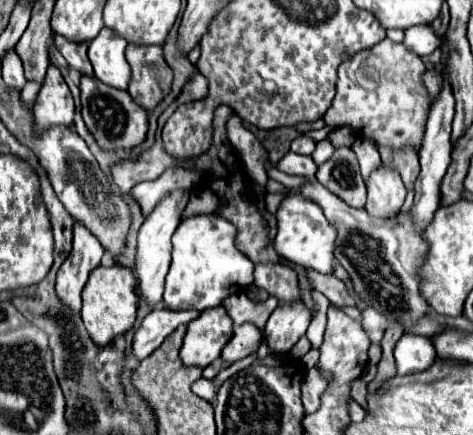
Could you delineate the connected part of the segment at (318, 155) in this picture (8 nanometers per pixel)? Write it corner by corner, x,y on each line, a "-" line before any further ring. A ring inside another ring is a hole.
328,136
324,138
324,140
320,140
318,142
318,146
316,146
316,150
314,150
314,160
316,160
316,164
322,164
322,162
326,162
330,156
332,156
332,152
334,152
334,146
330,144
330,140
328,140

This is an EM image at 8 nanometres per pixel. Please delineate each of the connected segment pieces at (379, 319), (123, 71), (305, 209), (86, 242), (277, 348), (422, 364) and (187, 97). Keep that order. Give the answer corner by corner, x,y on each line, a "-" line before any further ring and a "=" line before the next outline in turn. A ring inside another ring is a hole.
368,306
362,312
362,326
364,326
370,342
372,344
380,344
384,332
388,328
388,320
384,316
380,316
380,312
376,312
372,306
=
102,28
100,34
90,42
88,58
94,66
94,74
100,82
126,90
130,80
130,68
128,60
124,56
128,42
118,36
116,32
=
290,192
282,200
276,212
276,218
278,218
278,234
274,238
274,250
292,264
300,264
300,266
318,270
322,274
332,274
336,230
326,220
322,208
316,202
300,196
298,192
=
74,224
74,248
56,276
56,296
72,312
80,312
80,292
88,274
100,266
104,248
82,224
=
304,304
278,306
266,322
264,338
274,354
286,354
306,334
312,316
=
404,334
394,348
398,376
410,376
428,370
436,360
432,340
418,334
=
194,74
186,84
182,94
176,98
176,104
192,102
192,100
204,100
208,96
208,80
202,74

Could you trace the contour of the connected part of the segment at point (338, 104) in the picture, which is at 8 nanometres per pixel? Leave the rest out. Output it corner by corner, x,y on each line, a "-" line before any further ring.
384,38
340,66
336,98
328,108
324,122
330,128
352,126
358,134
372,138
376,146
420,148
430,110
430,98
422,84
424,70
426,66
420,56
404,48
404,44

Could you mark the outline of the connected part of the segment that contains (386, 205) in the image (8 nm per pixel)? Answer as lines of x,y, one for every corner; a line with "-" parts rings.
382,164
378,170
370,174
370,178
366,180
366,188
368,188
366,210
372,216
390,218
400,212
400,206
404,204
406,188
400,174
394,168

